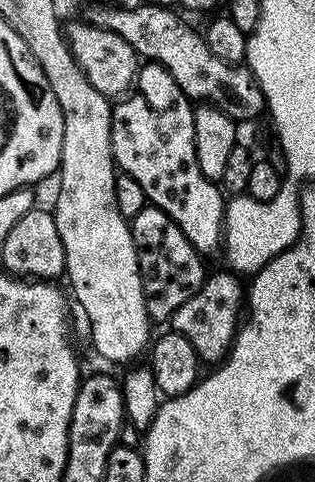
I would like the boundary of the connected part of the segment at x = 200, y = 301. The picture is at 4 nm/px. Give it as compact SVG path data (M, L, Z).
M211 273L196 292L196 296L192 296L192 300L188 300L188 304L180 304L180 308L176 308L176 312L171 316L169 321L173 333L184 336L184 340L188 340L188 344L192 344L192 348L198 353L198 357L203 363L210 362L209 364L217 364L229 354L231 346L234 345L234 336L240 329L240 319L244 314L243 283L242 286L238 283L240 278L237 273L225 273Z

